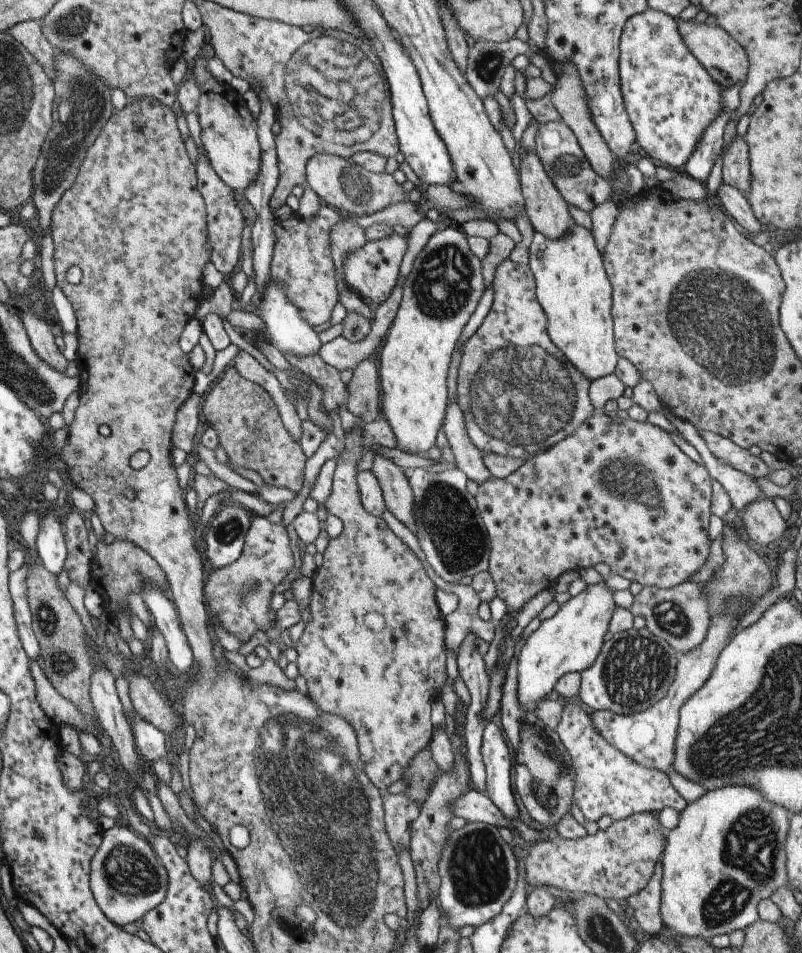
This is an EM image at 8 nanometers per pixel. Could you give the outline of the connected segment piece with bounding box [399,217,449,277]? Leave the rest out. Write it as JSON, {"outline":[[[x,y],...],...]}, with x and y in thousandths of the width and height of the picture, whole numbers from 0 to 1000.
{"outline":[[[531,228],[510,242],[509,260],[499,278],[499,290],[507,291],[511,288],[519,270],[529,262],[529,258],[534,256],[536,249],[556,235],[560,234],[555,231],[555,228],[551,228],[550,232],[546,233],[540,233]]]}

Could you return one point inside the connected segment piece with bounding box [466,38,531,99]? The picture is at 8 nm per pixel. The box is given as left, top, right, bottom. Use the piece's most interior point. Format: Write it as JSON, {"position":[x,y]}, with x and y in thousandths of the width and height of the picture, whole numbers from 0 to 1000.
{"position":[607,63]}

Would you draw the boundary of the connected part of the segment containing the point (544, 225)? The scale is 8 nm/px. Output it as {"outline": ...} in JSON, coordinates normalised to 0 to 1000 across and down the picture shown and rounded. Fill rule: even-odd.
{"outline":[[[648,153],[648,189],[651,204],[653,204],[653,218],[667,243],[673,243],[681,250],[703,250],[708,241],[716,236],[716,230],[708,222],[709,215],[698,204],[698,200],[686,189],[685,183],[680,179],[671,162],[666,158],[657,158]]]}

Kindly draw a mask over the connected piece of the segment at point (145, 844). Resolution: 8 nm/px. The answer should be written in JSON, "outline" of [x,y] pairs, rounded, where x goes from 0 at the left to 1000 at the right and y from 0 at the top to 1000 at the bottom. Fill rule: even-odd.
{"outline":[[[142,866],[142,868],[128,872],[127,884],[112,906],[111,925],[125,955],[132,960],[132,963],[151,973],[177,965],[182,957],[187,957],[202,949],[209,932],[208,913],[202,909],[190,887],[178,877],[167,875],[163,869],[150,866]]]}

